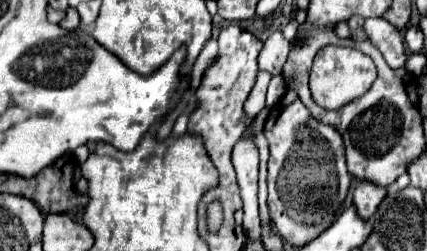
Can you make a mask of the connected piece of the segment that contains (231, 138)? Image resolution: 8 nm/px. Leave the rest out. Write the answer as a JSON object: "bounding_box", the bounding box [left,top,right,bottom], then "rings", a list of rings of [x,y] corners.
{"bounding_box":[189,24,263,210],"rings":[[[231,24],[227,28],[221,30],[219,34],[219,58],[217,62],[207,70],[201,86],[195,92],[197,98],[197,106],[189,118],[189,132],[193,134],[201,134],[205,140],[205,148],[207,154],[211,158],[211,162],[217,166],[219,170],[219,188],[207,192],[203,196],[205,202],[205,210],[207,210],[207,202],[213,202],[215,198],[225,204],[225,202],[237,202],[243,204],[241,194],[239,194],[239,186],[237,186],[237,176],[235,176],[235,168],[231,162],[231,150],[235,146],[235,142],[241,138],[241,134],[247,128],[247,114],[243,110],[243,104],[255,84],[255,76],[257,76],[257,56],[263,50],[263,42],[259,38],[255,38],[251,32],[243,30],[239,24]]]}

